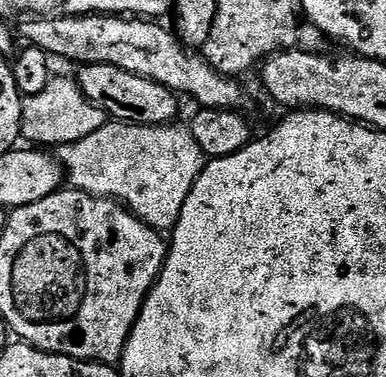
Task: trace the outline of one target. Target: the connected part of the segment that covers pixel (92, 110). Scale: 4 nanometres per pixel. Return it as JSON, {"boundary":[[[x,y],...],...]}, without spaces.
{"boundary":[[[53,77],[46,84],[46,88],[42,88],[42,92],[27,95],[23,104],[20,132],[23,141],[36,148],[59,148],[74,144],[90,136],[90,132],[98,132],[98,128],[107,126],[110,121],[108,115],[83,94],[75,77]]]}

